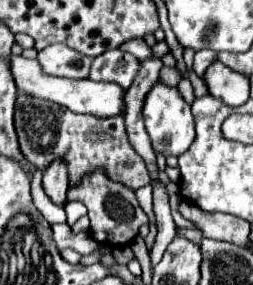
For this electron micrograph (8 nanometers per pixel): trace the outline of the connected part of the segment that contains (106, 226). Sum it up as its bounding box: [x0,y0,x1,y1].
[68,173,148,245]

